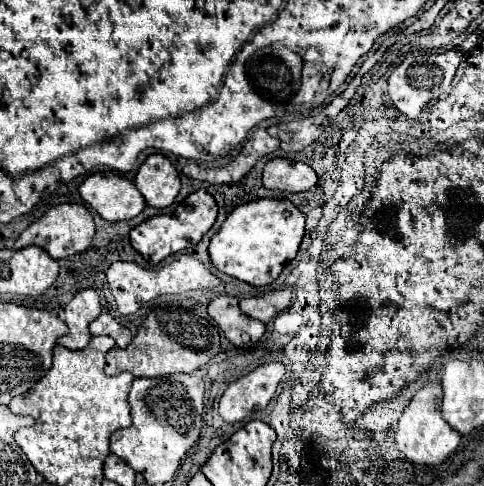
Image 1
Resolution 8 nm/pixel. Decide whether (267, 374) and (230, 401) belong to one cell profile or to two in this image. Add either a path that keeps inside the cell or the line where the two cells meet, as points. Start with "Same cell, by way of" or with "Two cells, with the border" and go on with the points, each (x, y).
Same cell, by way of (250, 390)

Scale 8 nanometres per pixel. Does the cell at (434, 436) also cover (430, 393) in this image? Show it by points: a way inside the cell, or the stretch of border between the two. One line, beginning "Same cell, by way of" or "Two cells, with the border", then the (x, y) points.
Same cell, by way of (425, 414)

